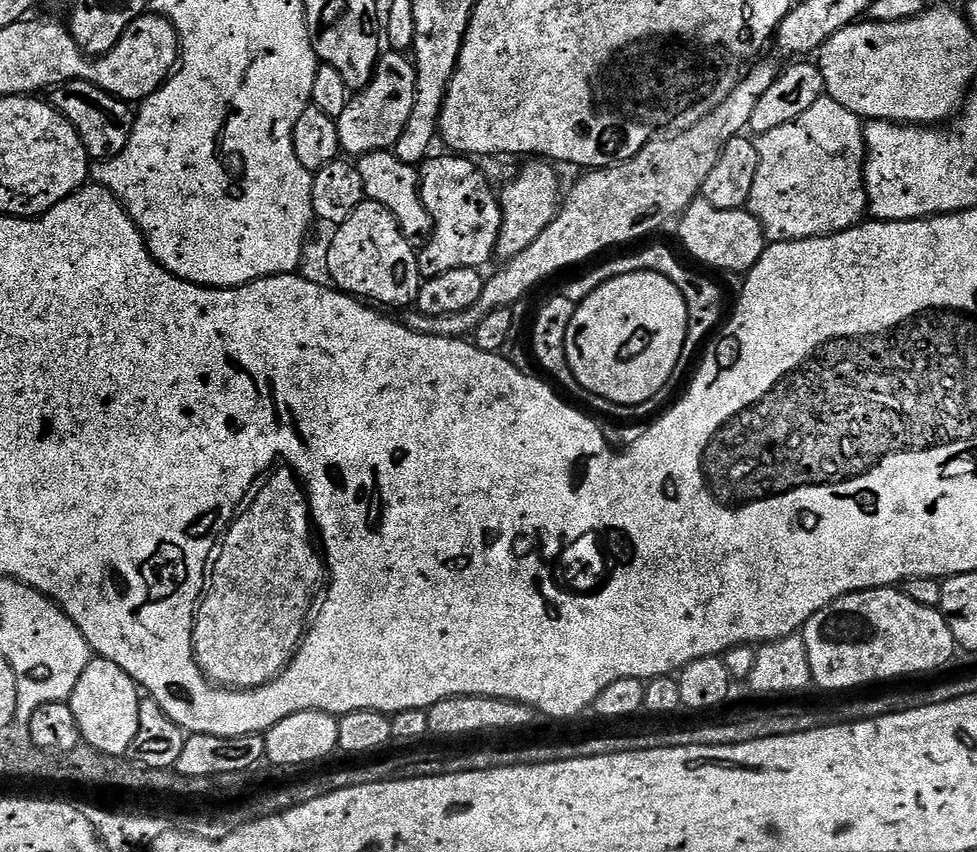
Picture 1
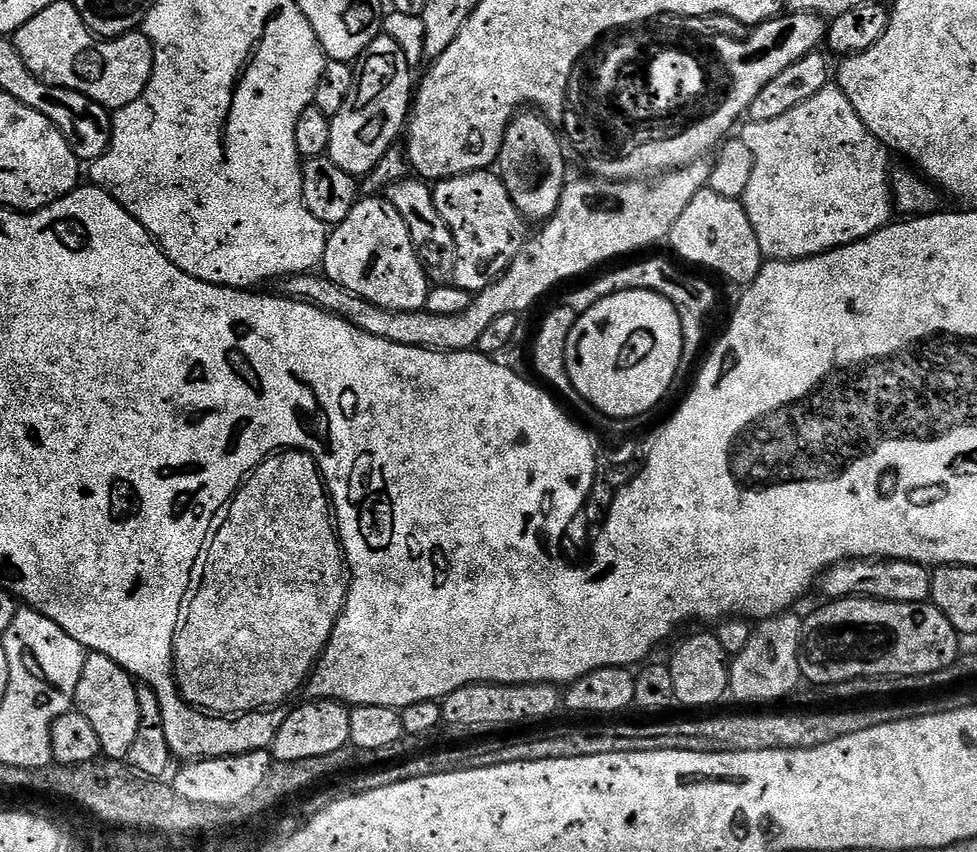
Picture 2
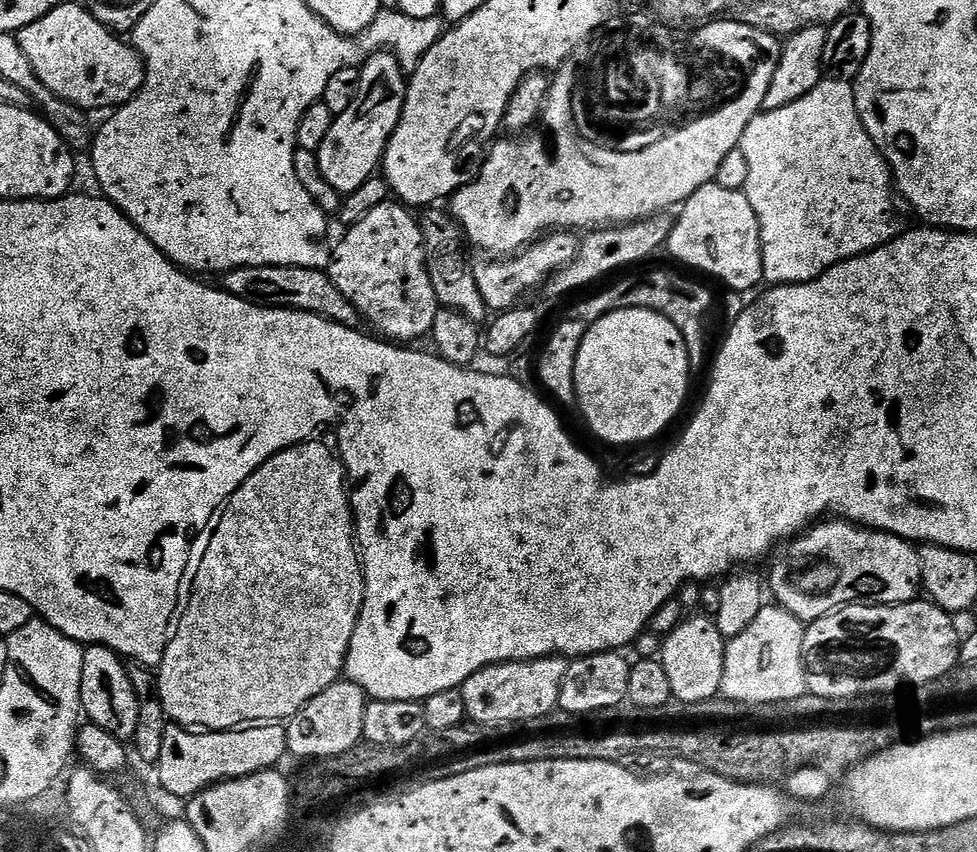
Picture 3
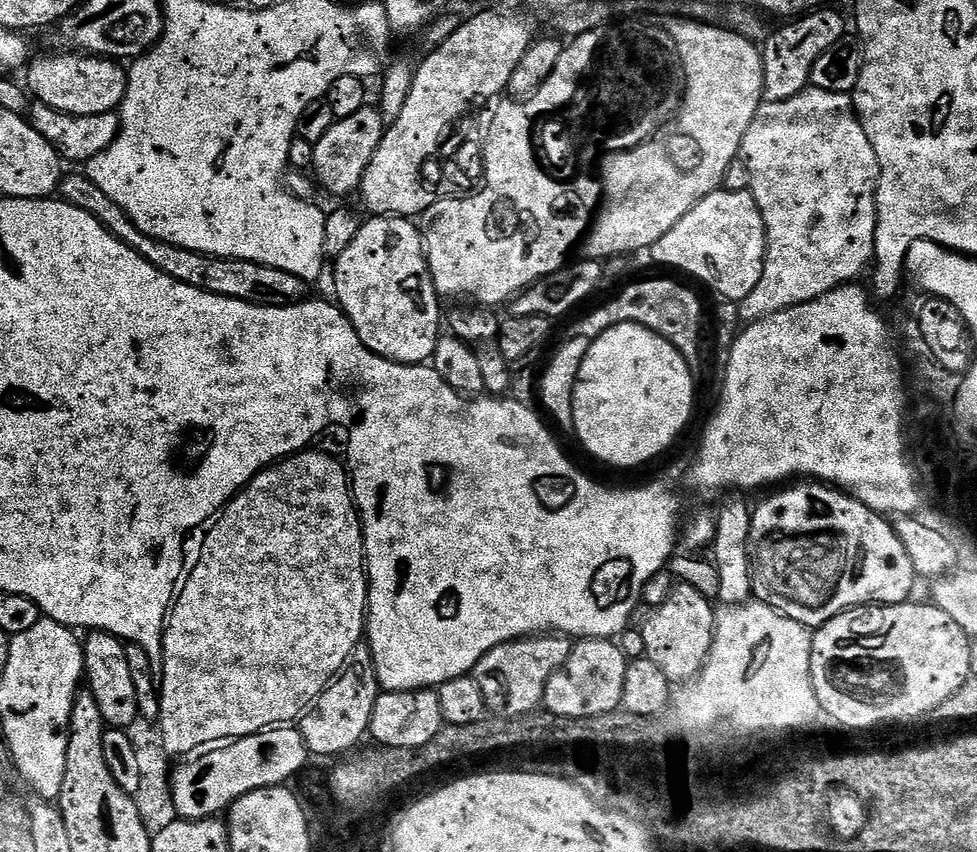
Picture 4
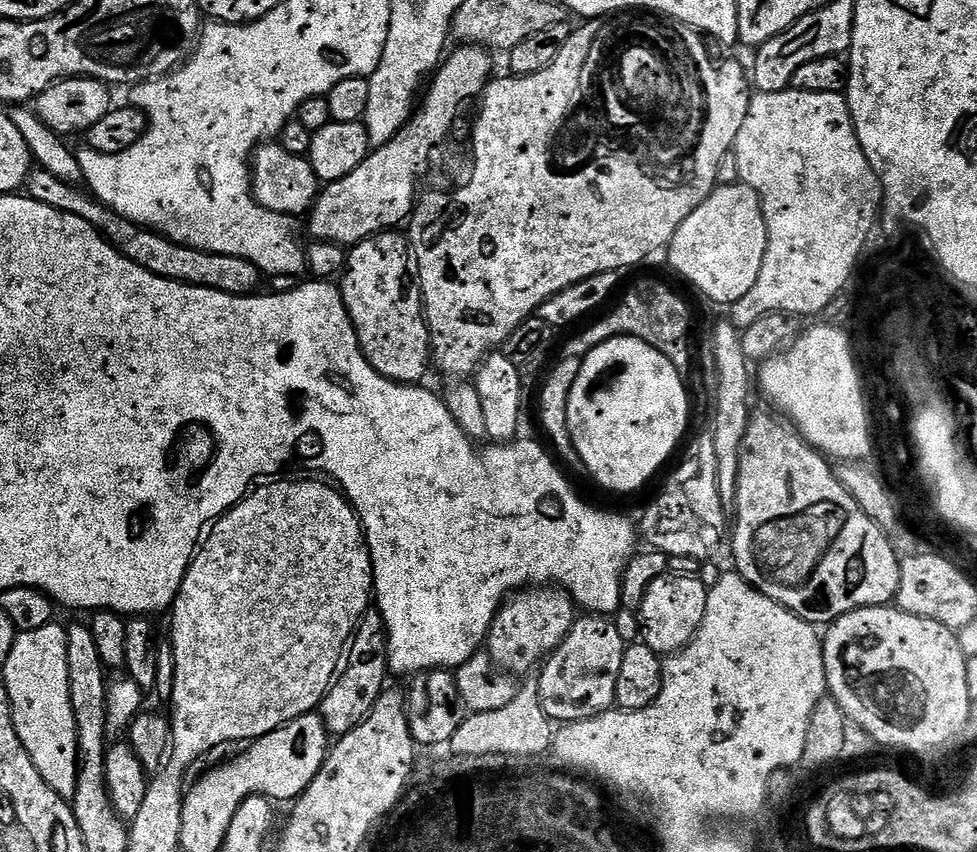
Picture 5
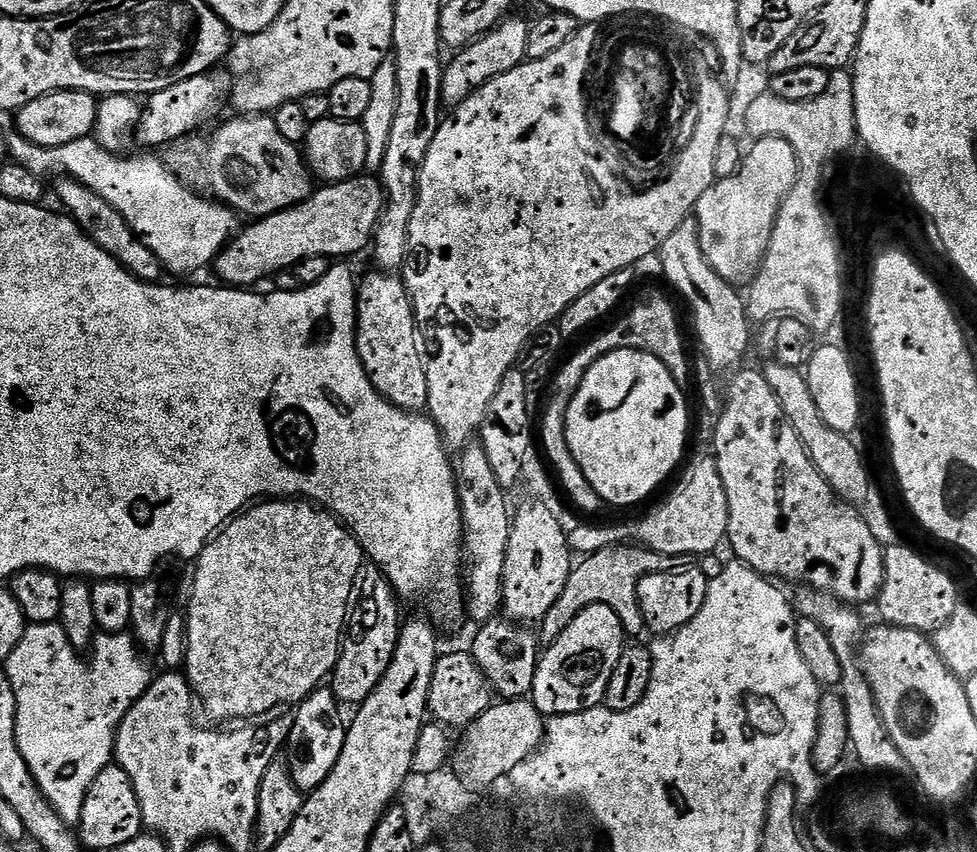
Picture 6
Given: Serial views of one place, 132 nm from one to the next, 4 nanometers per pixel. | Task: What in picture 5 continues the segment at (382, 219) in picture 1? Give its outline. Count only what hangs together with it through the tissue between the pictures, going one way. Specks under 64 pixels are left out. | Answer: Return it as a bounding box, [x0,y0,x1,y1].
[338,230,432,386]

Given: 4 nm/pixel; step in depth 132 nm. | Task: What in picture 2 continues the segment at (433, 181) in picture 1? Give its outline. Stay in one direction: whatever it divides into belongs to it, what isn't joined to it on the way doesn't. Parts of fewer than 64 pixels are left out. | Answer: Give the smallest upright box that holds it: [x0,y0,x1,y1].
[432,170,530,294]

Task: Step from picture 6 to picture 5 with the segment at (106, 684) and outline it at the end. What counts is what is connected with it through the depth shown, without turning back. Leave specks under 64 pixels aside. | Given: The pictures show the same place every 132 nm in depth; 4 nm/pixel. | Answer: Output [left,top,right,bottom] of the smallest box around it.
[2,622,80,798]

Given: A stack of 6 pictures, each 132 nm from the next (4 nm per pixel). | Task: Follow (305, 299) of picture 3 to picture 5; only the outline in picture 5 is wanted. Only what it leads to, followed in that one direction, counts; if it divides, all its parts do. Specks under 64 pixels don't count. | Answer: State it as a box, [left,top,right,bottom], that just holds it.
[26,167,262,298]

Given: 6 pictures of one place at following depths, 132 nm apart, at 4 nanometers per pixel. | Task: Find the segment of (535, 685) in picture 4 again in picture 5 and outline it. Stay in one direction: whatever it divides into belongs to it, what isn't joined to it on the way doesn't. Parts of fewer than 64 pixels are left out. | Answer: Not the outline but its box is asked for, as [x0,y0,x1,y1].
[487,586,577,678]

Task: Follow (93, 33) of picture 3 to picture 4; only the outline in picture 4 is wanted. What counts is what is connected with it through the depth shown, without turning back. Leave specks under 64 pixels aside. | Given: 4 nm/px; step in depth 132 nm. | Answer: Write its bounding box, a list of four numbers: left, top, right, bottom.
[26,50,128,116]

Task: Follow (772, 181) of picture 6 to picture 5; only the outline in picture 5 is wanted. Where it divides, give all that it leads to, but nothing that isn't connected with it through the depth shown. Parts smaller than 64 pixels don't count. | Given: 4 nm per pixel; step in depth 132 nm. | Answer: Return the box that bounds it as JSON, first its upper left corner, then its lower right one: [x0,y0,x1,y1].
[666,182,767,306]

